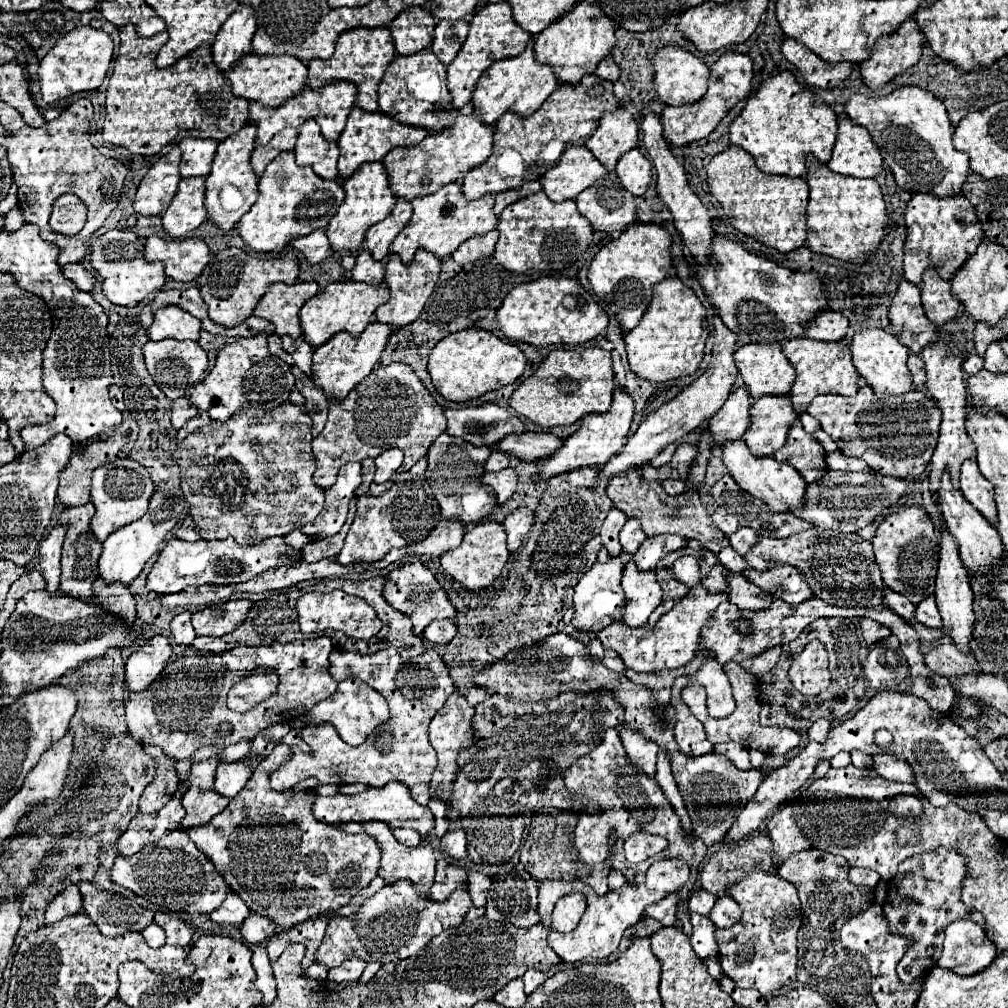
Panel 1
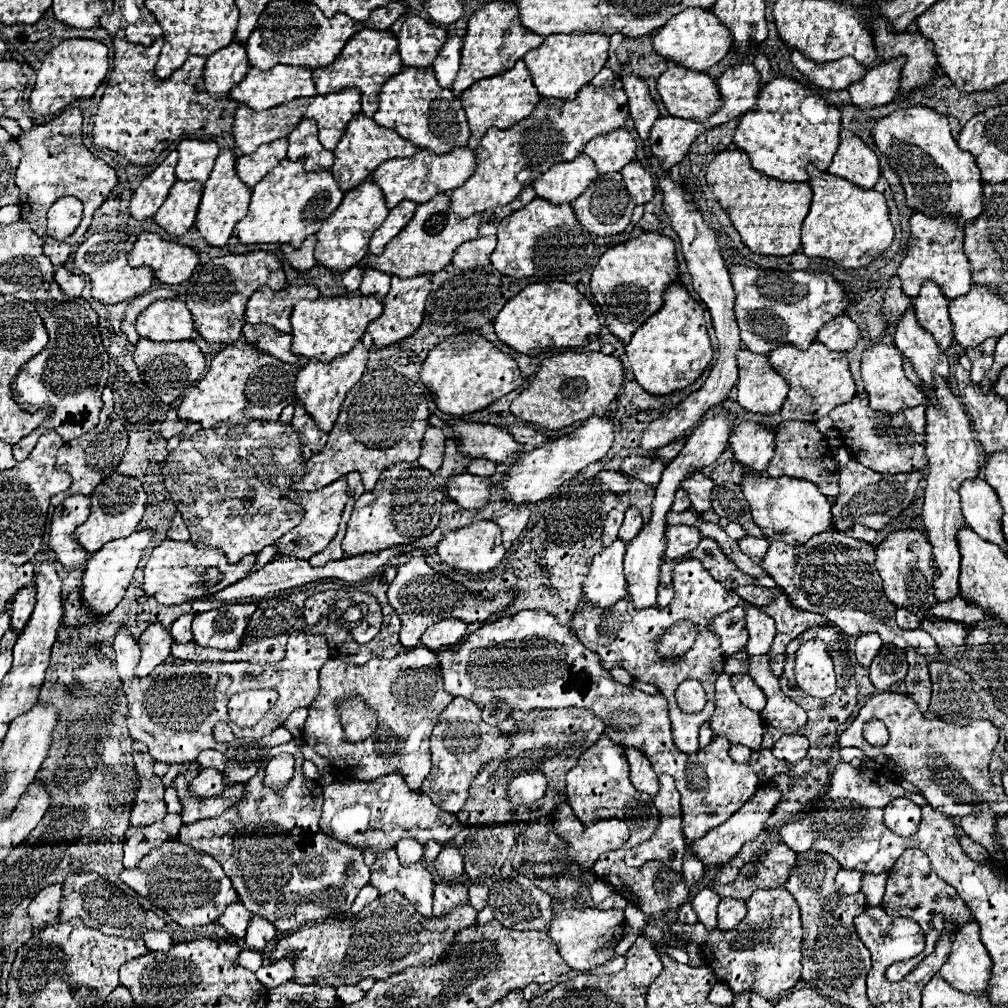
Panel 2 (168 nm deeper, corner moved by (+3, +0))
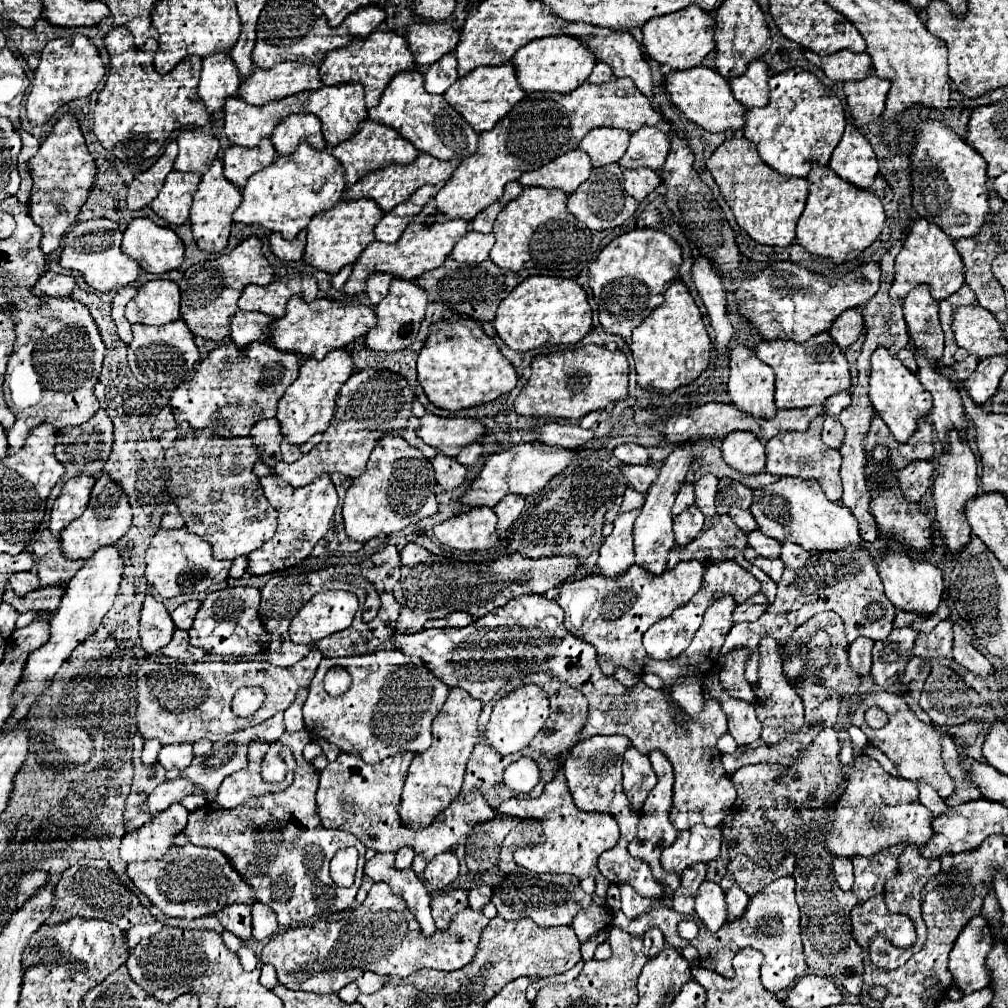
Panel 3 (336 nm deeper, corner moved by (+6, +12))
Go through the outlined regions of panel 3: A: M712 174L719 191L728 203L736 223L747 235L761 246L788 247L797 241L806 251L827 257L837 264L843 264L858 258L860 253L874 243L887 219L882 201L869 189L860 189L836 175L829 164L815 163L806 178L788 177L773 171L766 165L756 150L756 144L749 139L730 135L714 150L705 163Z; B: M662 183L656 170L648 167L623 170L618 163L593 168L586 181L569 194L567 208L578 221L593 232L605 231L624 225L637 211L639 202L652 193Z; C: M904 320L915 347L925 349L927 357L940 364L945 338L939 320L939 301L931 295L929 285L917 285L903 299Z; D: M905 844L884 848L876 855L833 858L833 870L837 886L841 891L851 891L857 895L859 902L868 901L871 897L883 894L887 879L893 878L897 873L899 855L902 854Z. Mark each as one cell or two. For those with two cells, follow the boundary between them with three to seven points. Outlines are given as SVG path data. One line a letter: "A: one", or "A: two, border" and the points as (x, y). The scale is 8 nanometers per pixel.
A: two, border (806, 178), (808, 193), (803, 211), (796, 221), (794, 230), (794, 238), (796, 240)
B: two, border (623, 170), (623, 187), (638, 202)
C: one
D: two, border (851, 858), (850, 862), (854, 877), (852, 889)

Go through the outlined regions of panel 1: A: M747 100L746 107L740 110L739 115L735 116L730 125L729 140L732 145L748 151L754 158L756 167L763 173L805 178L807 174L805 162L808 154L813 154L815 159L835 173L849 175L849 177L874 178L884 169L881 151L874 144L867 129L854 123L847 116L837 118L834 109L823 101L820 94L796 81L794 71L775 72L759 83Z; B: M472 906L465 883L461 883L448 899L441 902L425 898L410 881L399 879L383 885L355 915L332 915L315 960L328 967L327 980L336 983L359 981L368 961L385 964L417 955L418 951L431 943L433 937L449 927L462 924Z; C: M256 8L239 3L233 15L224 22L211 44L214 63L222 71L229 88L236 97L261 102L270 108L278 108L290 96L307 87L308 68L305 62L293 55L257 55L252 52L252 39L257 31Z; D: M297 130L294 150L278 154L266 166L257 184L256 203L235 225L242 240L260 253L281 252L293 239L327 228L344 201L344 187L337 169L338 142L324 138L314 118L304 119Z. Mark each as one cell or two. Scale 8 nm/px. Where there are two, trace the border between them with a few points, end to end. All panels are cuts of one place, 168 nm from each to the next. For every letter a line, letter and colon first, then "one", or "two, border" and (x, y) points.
A: two, border (837, 118), (835, 141), (831, 155), (825, 164)
B: two, border (367, 961), (356, 954), (352, 954), (329, 970)
C: two, border (251, 52), (244, 54), (224, 73)
D: two, border (294, 150), (294, 160), (298, 164), (308, 165), (323, 178), (339, 180)

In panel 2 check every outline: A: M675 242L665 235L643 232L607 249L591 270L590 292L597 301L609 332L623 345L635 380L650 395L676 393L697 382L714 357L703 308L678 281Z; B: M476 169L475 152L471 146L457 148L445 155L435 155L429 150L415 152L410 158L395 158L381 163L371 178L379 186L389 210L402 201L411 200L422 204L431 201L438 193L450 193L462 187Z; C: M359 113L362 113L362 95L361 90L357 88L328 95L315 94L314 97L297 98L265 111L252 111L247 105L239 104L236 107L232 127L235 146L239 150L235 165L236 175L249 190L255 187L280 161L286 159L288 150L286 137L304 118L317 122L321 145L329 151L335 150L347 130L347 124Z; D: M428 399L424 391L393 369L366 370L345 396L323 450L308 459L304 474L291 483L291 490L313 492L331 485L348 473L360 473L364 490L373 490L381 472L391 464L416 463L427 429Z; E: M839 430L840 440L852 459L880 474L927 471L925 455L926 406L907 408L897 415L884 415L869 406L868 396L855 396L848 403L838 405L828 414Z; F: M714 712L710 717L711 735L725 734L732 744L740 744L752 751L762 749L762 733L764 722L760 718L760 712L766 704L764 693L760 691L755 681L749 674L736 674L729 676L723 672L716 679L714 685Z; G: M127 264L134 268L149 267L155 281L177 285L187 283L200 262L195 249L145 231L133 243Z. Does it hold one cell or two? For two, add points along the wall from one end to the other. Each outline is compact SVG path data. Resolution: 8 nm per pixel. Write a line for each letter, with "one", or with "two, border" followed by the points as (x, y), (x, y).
A: two, border (678, 281), (674, 281), (665, 290), (662, 304), (630, 337), (625, 346)
B: one
C: two, border (285, 138), (277, 138), (268, 143), (263, 143), (249, 154), (239, 154)
D: one
E: one
F: two, border (730, 676), (729, 680), (732, 689), (738, 699), (745, 706), (759, 712)
G: one

